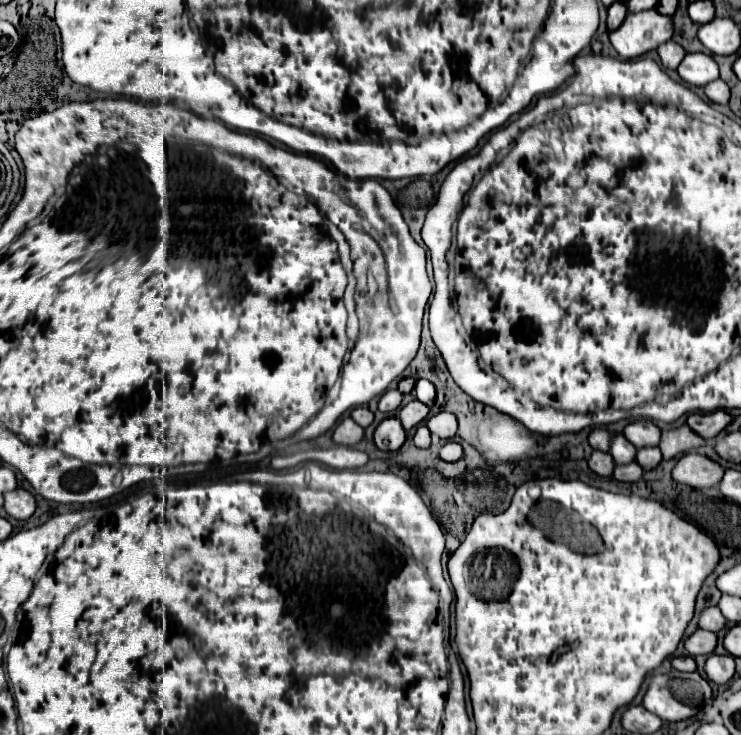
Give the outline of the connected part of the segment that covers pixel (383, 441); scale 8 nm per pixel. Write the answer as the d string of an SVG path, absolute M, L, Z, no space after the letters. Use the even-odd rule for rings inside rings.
M386 418L374 430L374 444L380 450L398 450L406 440L406 432L398 418Z

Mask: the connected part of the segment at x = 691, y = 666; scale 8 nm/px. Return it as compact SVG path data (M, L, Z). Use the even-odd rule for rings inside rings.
M680 656L680 658L672 658L672 668L680 670L680 672L694 672L696 662L690 656Z

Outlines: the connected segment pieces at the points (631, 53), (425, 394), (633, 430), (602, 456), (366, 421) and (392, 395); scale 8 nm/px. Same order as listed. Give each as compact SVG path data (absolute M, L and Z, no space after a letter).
M656 10L628 14L622 26L610 34L610 42L622 60L638 58L670 38L672 18Z
M416 380L414 392L416 392L416 398L418 398L422 404L426 404L426 406L432 406L432 404L434 404L436 390L434 390L432 382L428 382L428 380Z
M636 420L624 428L624 436L636 448L642 446L658 446L660 442L660 428L652 420Z
M594 450L592 456L590 456L590 460L588 460L588 466L598 476L610 476L612 474L612 468L614 468L614 460L612 460L612 456L608 452Z
M360 406L360 408L354 408L354 410L352 410L352 420L354 420L356 424L360 424L362 428L366 428L366 426L372 424L374 416L372 416L372 412L370 412L366 406Z
M388 390L388 392L384 392L384 396L380 398L378 410L380 410L380 412L394 412L396 408L400 408L400 402L402 402L402 394L400 394L398 390Z

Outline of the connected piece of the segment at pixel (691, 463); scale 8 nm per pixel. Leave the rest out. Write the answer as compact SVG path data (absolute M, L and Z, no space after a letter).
M696 452L684 454L672 470L672 478L676 482L692 486L692 488L712 488L720 482L722 474L724 470L720 464Z

